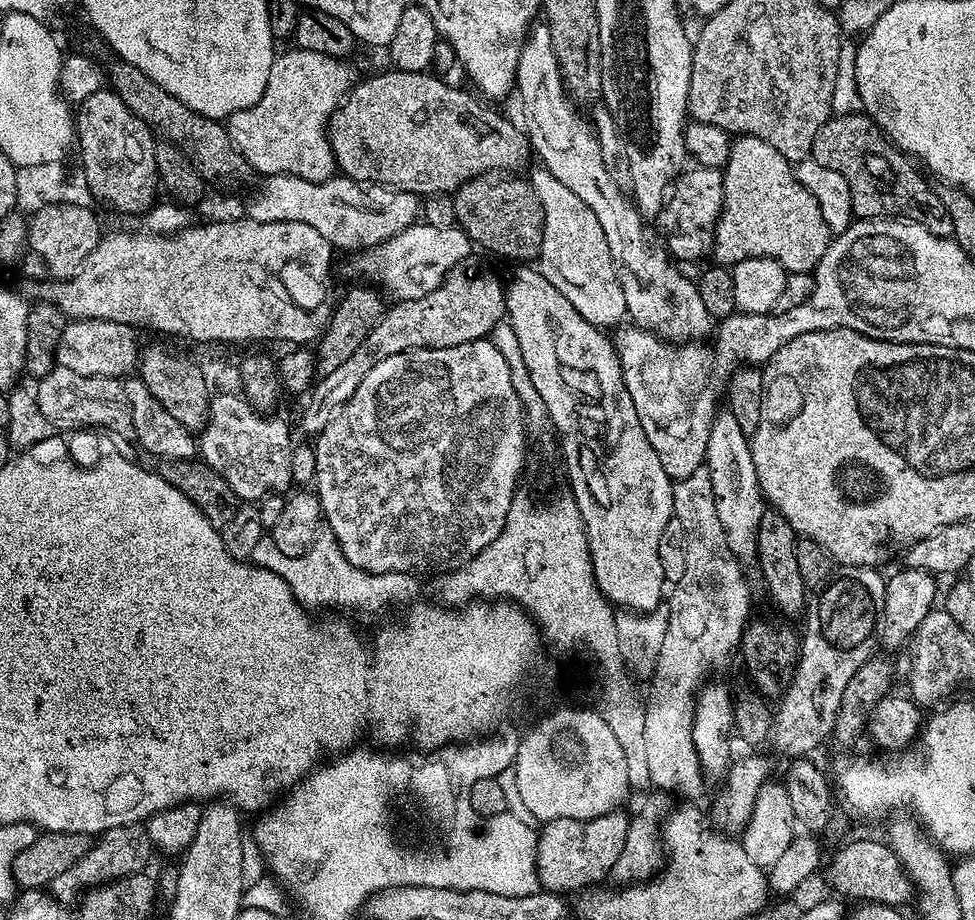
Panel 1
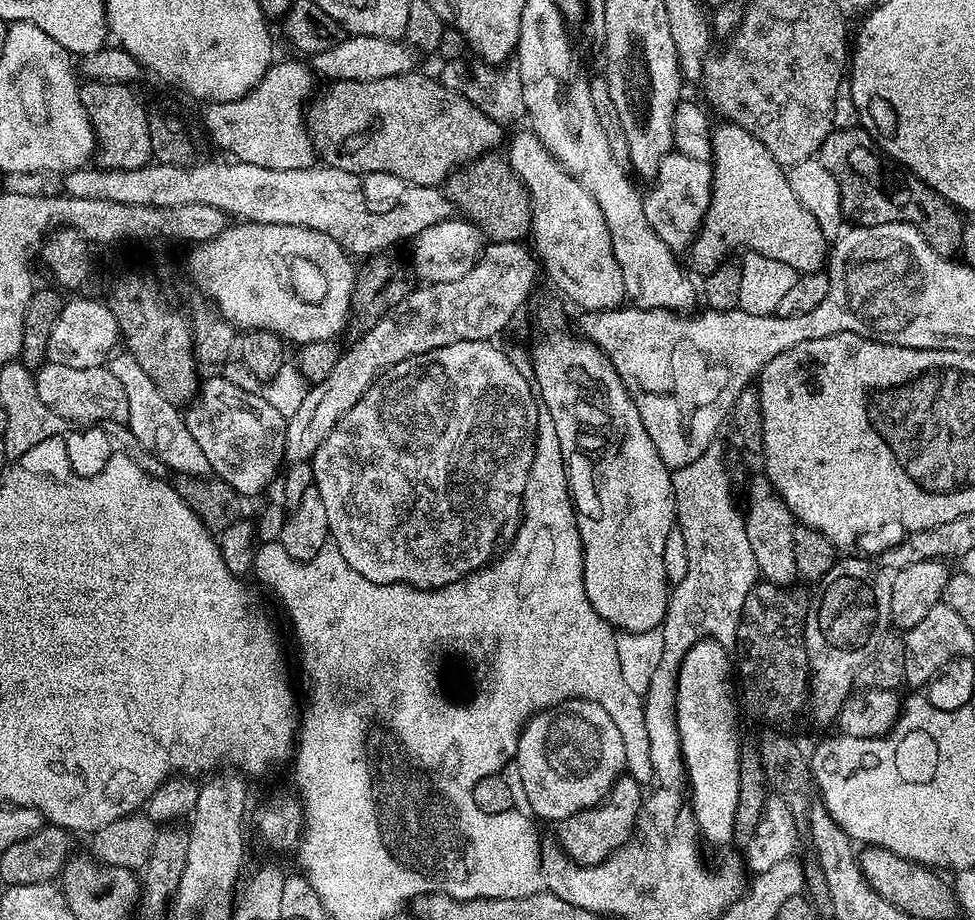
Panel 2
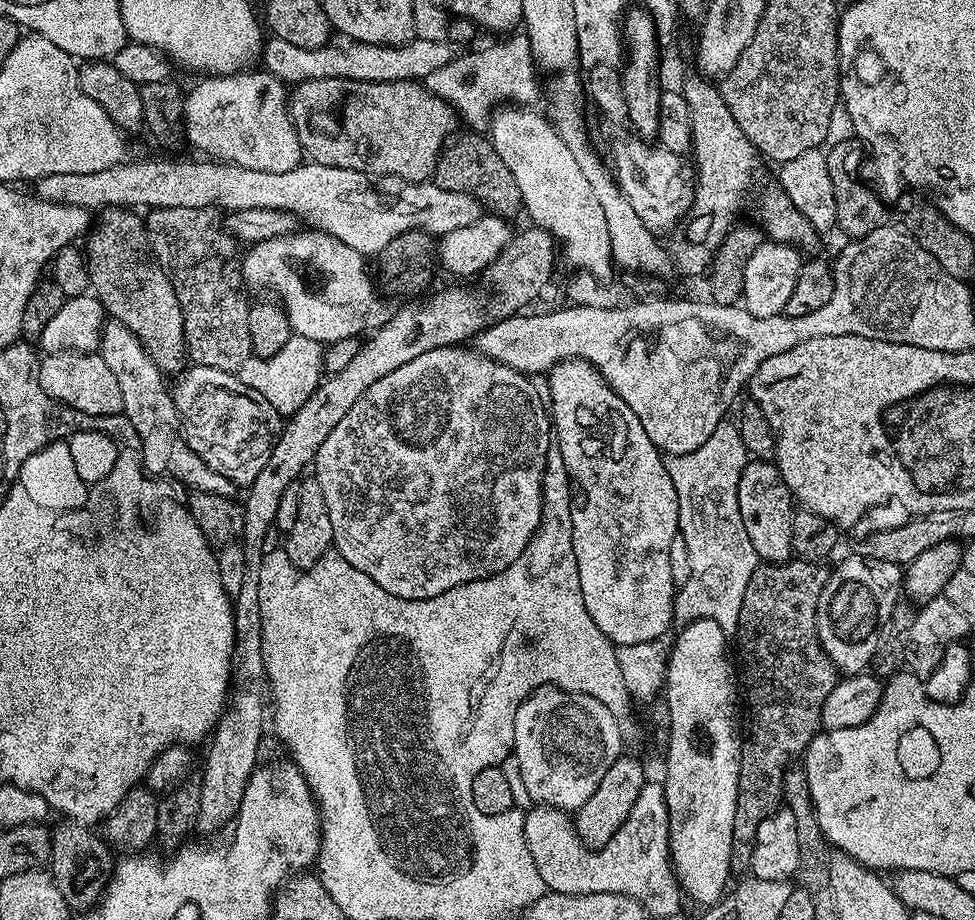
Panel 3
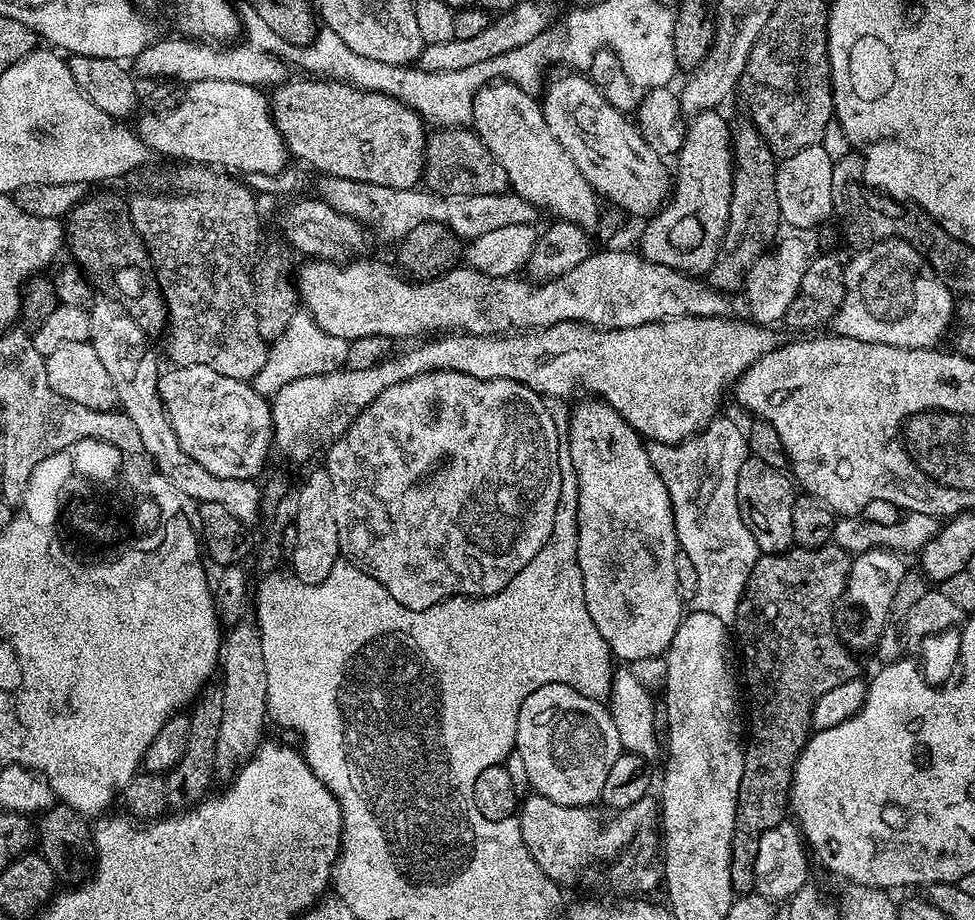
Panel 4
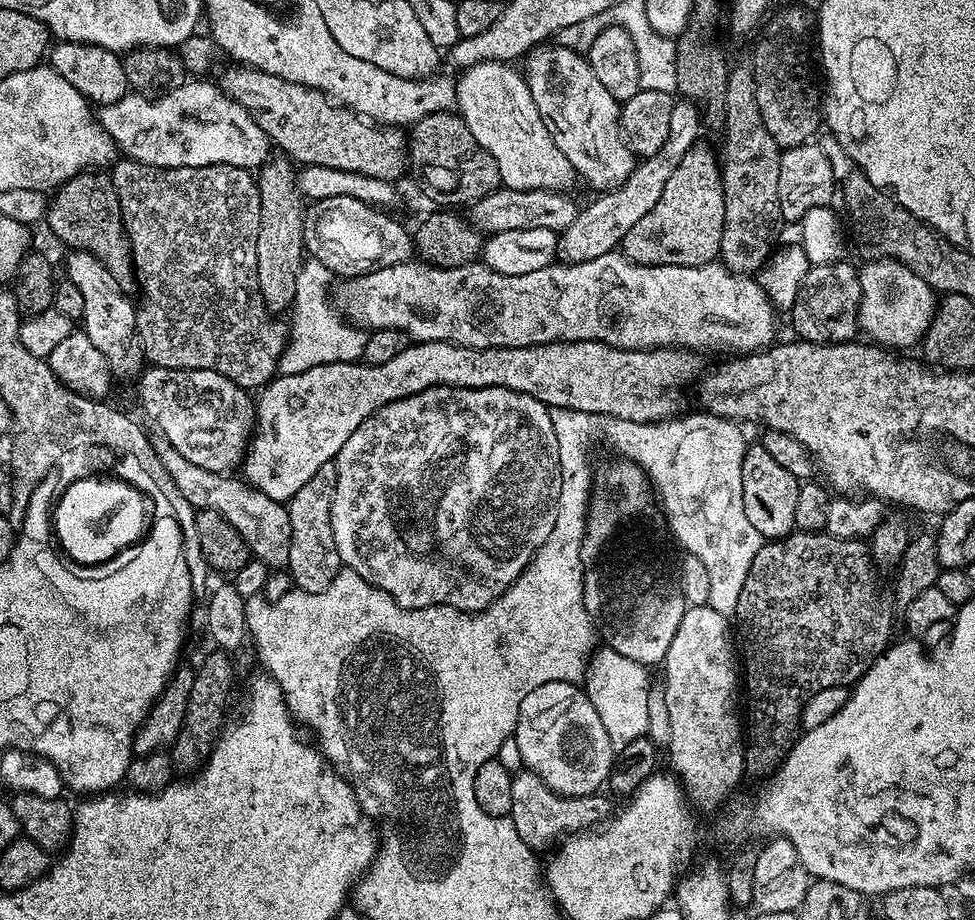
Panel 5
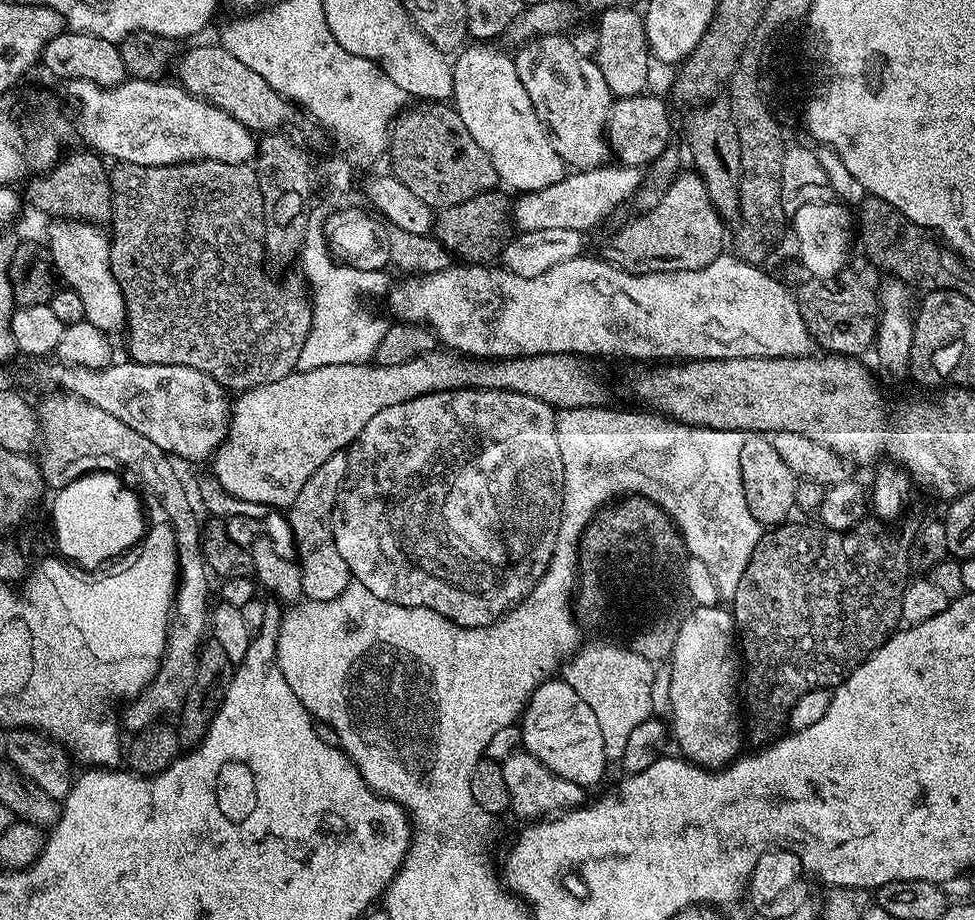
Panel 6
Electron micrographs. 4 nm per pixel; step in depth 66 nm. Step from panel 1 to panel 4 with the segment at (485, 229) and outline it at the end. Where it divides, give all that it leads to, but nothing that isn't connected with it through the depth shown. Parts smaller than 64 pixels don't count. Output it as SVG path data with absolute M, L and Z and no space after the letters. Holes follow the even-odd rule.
M441 127L427 137L424 146L423 183L437 194L498 194L509 191L506 170L495 154L467 127Z

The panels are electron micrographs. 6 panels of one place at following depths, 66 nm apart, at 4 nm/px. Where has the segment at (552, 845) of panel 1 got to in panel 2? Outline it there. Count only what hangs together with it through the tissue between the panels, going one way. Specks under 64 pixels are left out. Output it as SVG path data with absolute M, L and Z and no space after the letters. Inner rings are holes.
M622 774L612 784L610 798L593 808L570 814L570 818L555 825L555 839L565 854L579 864L600 864L612 856L622 845L633 839L637 831L636 818L640 814L642 803L642 785L634 777Z

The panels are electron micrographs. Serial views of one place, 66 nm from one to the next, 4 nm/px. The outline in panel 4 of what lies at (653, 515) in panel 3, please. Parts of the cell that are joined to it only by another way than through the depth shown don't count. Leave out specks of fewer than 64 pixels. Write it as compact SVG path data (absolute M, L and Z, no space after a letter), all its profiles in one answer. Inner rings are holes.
M588 398L585 404L580 404L576 409L571 409L566 435L568 435L568 448L566 454L572 459L572 465L576 471L576 481L578 482L578 510L576 511L576 533L578 542L576 543L576 557L578 566L582 570L582 586L586 594L586 610L590 610L590 618L594 626L598 626L598 634L606 638L608 648L612 651L613 657L617 661L634 660L641 662L644 659L654 659L663 657L667 653L668 647L672 645L674 634L678 630L681 619L686 614L684 608L684 596L680 593L680 572L672 568L676 564L676 556L680 552L680 540L676 537L676 515L672 513L672 499L668 493L668 487L664 481L664 476L656 469L654 456L648 452L645 441L639 432L633 430L628 423L610 405L605 404L603 399Z

